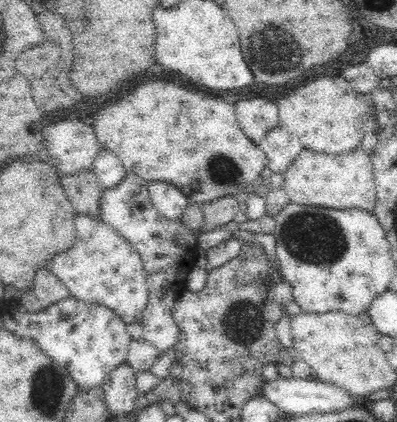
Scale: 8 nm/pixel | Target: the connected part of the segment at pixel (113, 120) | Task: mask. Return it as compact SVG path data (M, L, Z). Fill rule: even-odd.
M146 82L146 84L140 84L136 86L130 94L126 94L122 100L114 102L114 104L108 104L106 108L102 108L96 118L94 118L94 130L96 130L96 136L100 140L102 146L106 146L110 152L118 154L120 160L124 162L124 168L128 173L137 174L140 178L148 182L165 182L174 185L178 190L184 192L186 196L190 198L190 202L196 204L204 204L206 202L212 202L216 198L224 198L224 196L239 196L247 194L252 191L252 182L256 180L264 166L266 166L267 155L259 148L254 142L250 142L250 138L246 138L246 134L242 132L242 128L238 126L236 122L236 114L234 114L234 104L222 100L222 98L208 98L200 92L190 92L186 88L180 88L178 84L172 84L172 82Z

